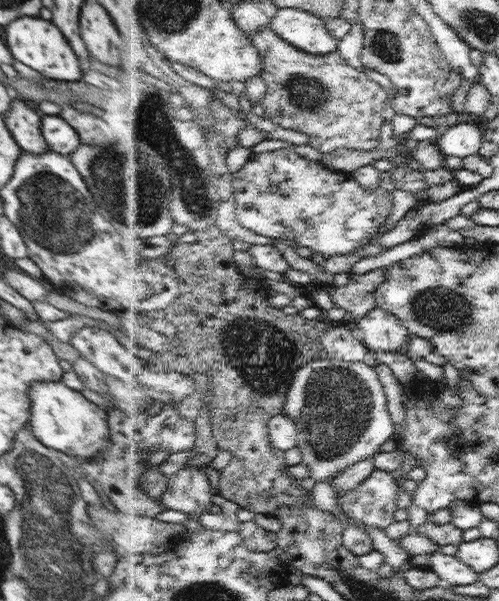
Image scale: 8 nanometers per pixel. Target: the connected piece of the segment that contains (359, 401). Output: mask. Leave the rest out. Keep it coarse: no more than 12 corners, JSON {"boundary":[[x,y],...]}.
{"boundary":[[324,356],[285,412],[317,484],[396,439],[375,366]]}

